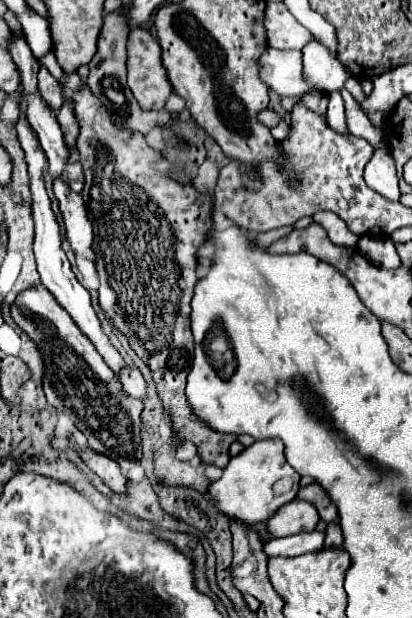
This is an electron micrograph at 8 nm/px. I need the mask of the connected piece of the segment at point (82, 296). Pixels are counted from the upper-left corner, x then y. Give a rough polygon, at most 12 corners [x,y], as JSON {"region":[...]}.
{"region":[[24,114],[34,256],[40,280],[118,372],[122,356],[104,336],[88,290],[62,250],[44,174],[48,158]]}

